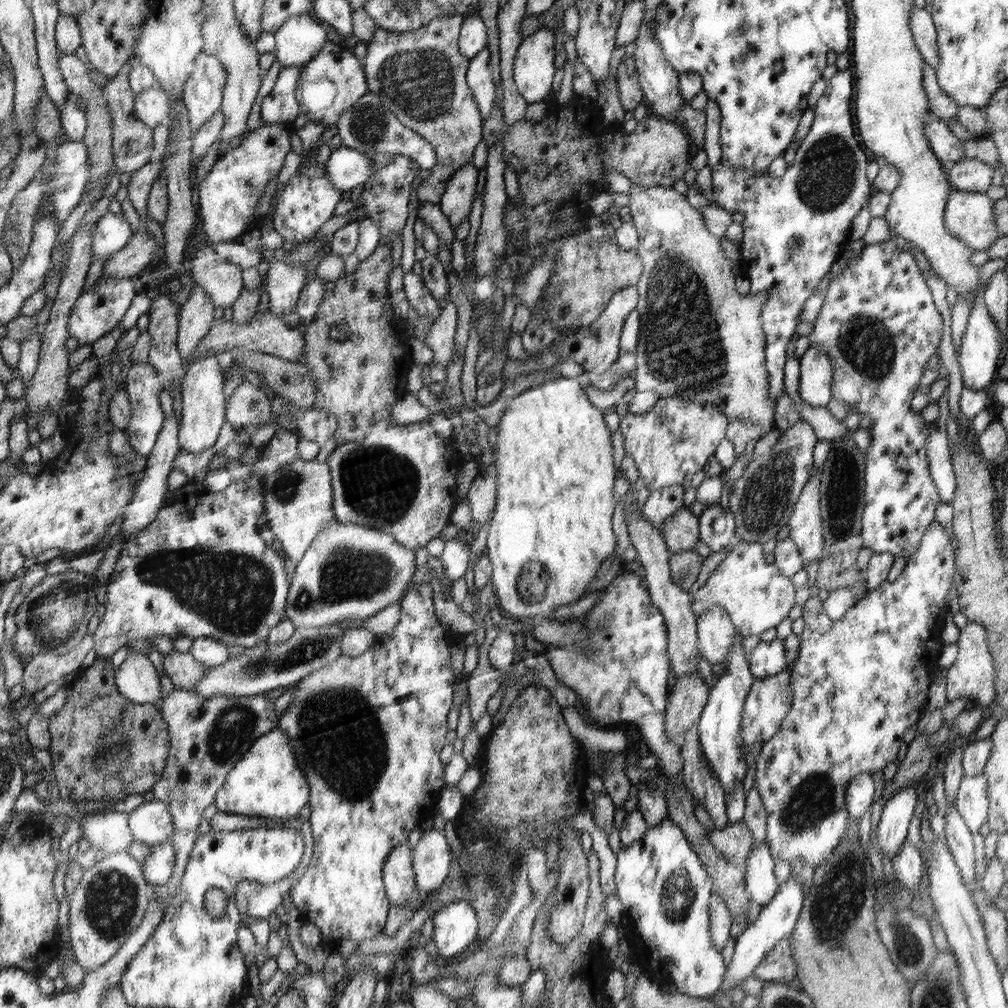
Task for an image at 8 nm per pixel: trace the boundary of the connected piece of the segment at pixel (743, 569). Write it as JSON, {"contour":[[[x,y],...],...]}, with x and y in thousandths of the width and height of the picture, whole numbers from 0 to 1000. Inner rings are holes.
{"contour":[[[732,537],[726,548],[720,551],[696,583],[688,589],[686,602],[692,611],[706,600],[716,600],[729,618],[729,625],[737,632],[742,632],[770,623],[772,618],[782,612],[789,600],[789,587],[786,575],[774,569],[768,560],[760,558],[756,541]]]}

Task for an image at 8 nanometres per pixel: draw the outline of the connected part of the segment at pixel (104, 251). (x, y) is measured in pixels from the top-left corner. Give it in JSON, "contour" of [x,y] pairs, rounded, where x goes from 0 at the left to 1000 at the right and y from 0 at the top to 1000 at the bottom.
{"contour":[[[106,209],[103,214],[95,220],[93,238],[91,238],[91,257],[106,257],[113,251],[117,251],[132,235],[131,224],[123,214]]]}

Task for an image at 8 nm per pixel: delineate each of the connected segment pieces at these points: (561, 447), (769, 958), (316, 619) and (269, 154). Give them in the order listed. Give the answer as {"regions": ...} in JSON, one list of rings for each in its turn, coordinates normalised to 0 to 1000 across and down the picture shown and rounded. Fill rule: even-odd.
{"regions":[[[[552,372],[552,374],[546,374],[546,376],[542,376],[542,378],[538,378],[538,380],[532,380],[532,382],[528,382],[528,384],[524,384],[520,386],[518,390],[512,395],[506,397],[506,400],[503,401],[501,407],[499,408],[499,413],[495,415],[495,419],[490,424],[493,428],[493,437],[489,441],[489,447],[491,451],[491,456],[488,464],[493,469],[492,475],[495,478],[492,480],[492,506],[490,511],[488,511],[488,515],[486,515],[486,524],[484,524],[484,534],[482,534],[482,546],[484,546],[484,555],[486,555],[489,568],[487,571],[487,578],[489,579],[489,583],[491,585],[491,590],[493,591],[494,597],[493,601],[502,611],[506,611],[511,613],[512,615],[530,615],[533,617],[536,614],[546,614],[546,608],[552,604],[552,602],[556,602],[558,600],[562,600],[563,598],[569,597],[569,595],[573,596],[573,591],[579,592],[581,589],[577,589],[579,587],[579,583],[583,581],[583,577],[589,573],[589,569],[592,568],[593,562],[595,562],[595,558],[600,556],[607,550],[609,551],[609,546],[611,546],[611,532],[609,532],[609,528],[607,528],[607,500],[609,500],[609,494],[607,494],[607,480],[609,480],[609,472],[611,472],[611,466],[609,466],[609,454],[607,454],[607,440],[605,440],[605,427],[603,427],[603,423],[601,423],[601,419],[599,419],[599,413],[597,413],[597,409],[595,406],[592,406],[584,396],[584,393],[580,391],[579,386],[575,382],[572,376],[560,375],[558,372]]],[[[778,931],[764,942],[754,957],[748,961],[747,968],[759,973],[791,978],[789,952],[786,951],[785,933]]],[[[331,515],[317,526],[315,533],[294,561],[284,603],[285,613],[290,614],[294,623],[318,622],[335,616],[363,615],[397,595],[413,565],[411,552],[413,550],[409,546],[394,538],[392,532],[385,528]]],[[[260,119],[258,126],[241,135],[240,141],[233,148],[228,148],[222,155],[216,155],[204,176],[195,185],[196,216],[198,226],[202,226],[208,241],[230,240],[238,238],[254,214],[254,204],[262,194],[262,185],[266,185],[278,171],[284,153],[290,149],[288,133],[292,127],[286,123],[265,122]]]]}

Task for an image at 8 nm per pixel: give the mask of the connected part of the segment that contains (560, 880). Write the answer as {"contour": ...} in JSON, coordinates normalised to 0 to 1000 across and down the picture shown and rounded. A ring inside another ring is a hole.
{"contour":[[[524,680],[520,682],[518,685],[516,685],[514,690],[512,693],[508,696],[508,699],[506,700],[506,703],[504,704],[504,707],[502,708],[502,711],[500,714],[498,714],[498,717],[494,719],[493,721],[488,720],[487,725],[482,731],[477,732],[477,743],[475,746],[475,754],[473,756],[473,760],[478,760],[480,762],[480,769],[478,769],[478,773],[476,773],[476,777],[474,777],[474,781],[472,781],[472,784],[470,786],[461,789],[461,796],[460,800],[458,801],[458,806],[455,808],[455,812],[450,814],[452,817],[452,827],[454,827],[454,833],[456,833],[456,839],[458,839],[458,842],[456,842],[456,848],[454,850],[449,850],[449,855],[446,860],[446,866],[444,867],[444,870],[440,872],[440,876],[434,882],[431,883],[429,886],[425,886],[424,888],[419,888],[419,890],[415,894],[415,898],[413,902],[425,902],[426,905],[429,907],[436,905],[440,899],[444,899],[444,897],[447,897],[448,895],[454,894],[454,893],[463,893],[464,896],[467,897],[469,901],[471,901],[471,904],[473,907],[475,907],[475,915],[476,915],[476,932],[478,934],[483,933],[486,928],[489,926],[491,923],[493,917],[495,916],[497,910],[499,909],[501,902],[504,900],[504,897],[506,896],[507,892],[509,891],[509,886],[511,883],[509,882],[508,885],[506,885],[506,893],[504,895],[500,895],[503,899],[500,899],[498,901],[498,907],[494,907],[496,903],[493,903],[494,897],[499,893],[499,886],[501,885],[501,877],[502,877],[502,871],[503,869],[506,869],[506,873],[510,873],[512,871],[512,865],[516,863],[516,859],[518,859],[518,854],[520,853],[520,849],[522,849],[522,845],[524,845],[524,841],[535,841],[535,842],[540,842],[542,839],[542,833],[550,833],[552,837],[554,837],[554,841],[556,841],[556,845],[554,845],[554,850],[552,850],[552,854],[550,855],[550,860],[549,861],[556,861],[556,864],[553,865],[553,877],[552,877],[552,882],[551,882],[551,887],[552,887],[552,893],[550,893],[550,899],[548,899],[548,909],[546,909],[546,917],[544,917],[544,925],[546,926],[546,932],[553,937],[561,937],[563,935],[566,935],[573,927],[574,924],[577,922],[577,916],[578,912],[580,911],[580,900],[582,898],[582,893],[583,893],[583,888],[584,888],[584,881],[585,881],[585,871],[584,871],[584,859],[583,859],[583,853],[581,853],[581,847],[579,847],[579,843],[577,843],[577,839],[575,839],[575,822],[571,822],[571,820],[567,820],[567,815],[569,815],[570,809],[573,808],[571,804],[575,804],[575,802],[579,802],[579,798],[575,798],[575,794],[577,794],[577,786],[582,782],[582,771],[585,769],[585,764],[583,764],[584,760],[582,760],[583,757],[583,752],[584,752],[584,747],[580,747],[579,742],[574,738],[573,734],[571,734],[564,725],[563,720],[562,720],[562,716],[560,716],[560,710],[556,708],[556,700],[554,700],[554,696],[548,692],[548,688],[546,688],[546,685],[544,685],[542,682],[529,682],[528,680]],[[458,863],[465,863],[467,868],[466,871],[463,871],[463,874],[460,874],[460,871],[457,871],[458,868]]]}

